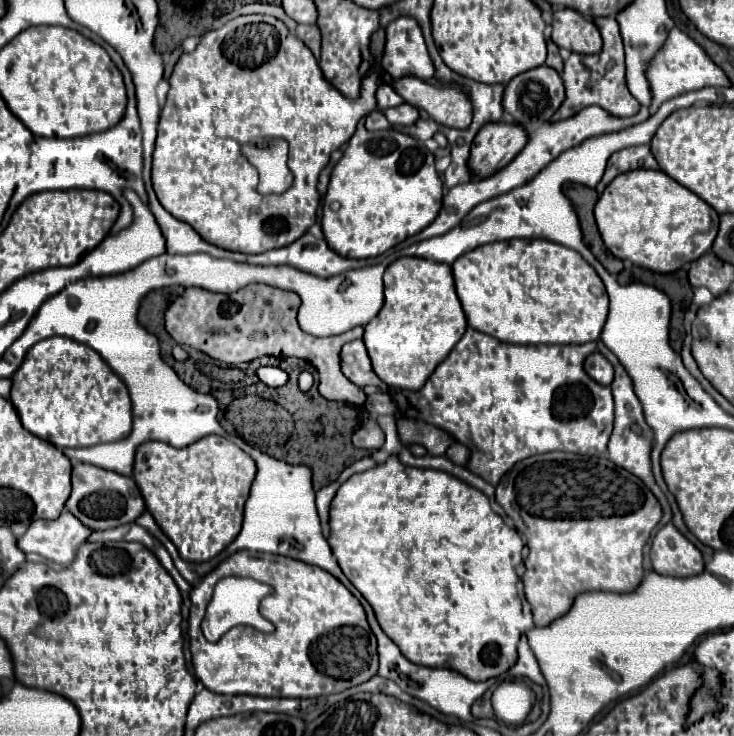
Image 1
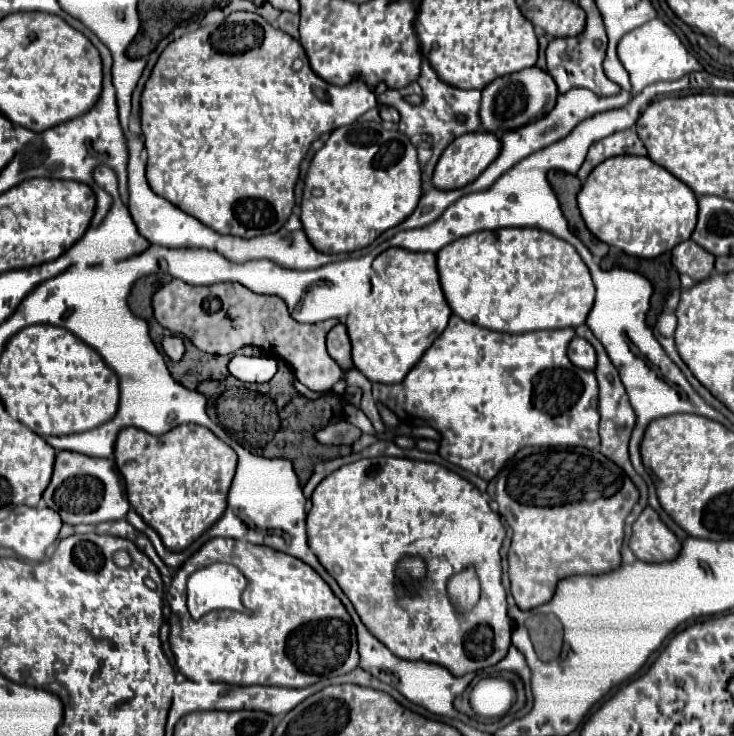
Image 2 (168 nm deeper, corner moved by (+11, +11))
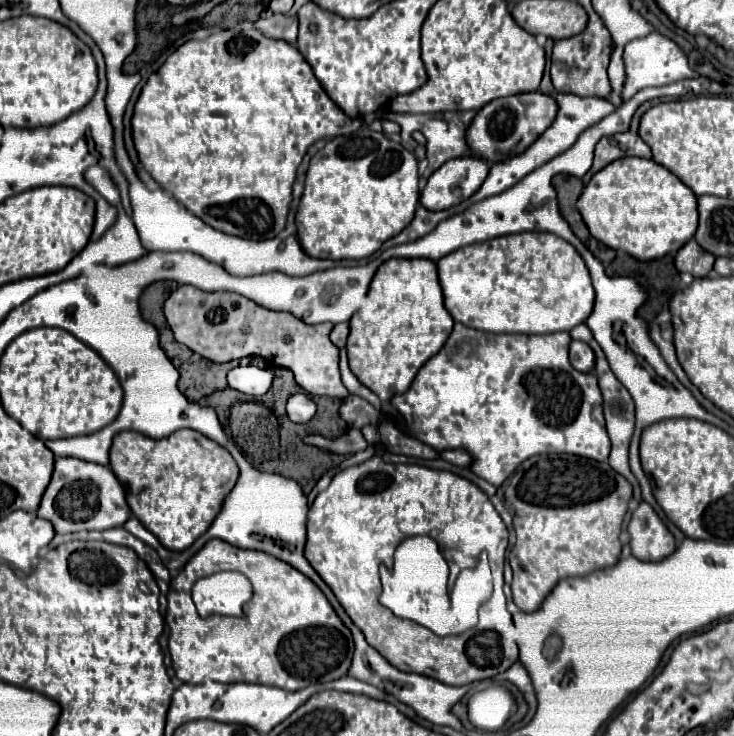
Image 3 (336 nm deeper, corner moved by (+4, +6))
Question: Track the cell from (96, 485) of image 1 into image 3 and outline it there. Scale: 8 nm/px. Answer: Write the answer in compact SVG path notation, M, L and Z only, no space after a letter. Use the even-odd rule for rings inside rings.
M71 456L55 460L51 482L37 510L37 516L47 518L55 526L57 534L69 534L81 530L107 530L123 526L129 514L131 510L125 500L125 490L111 472L111 468Z

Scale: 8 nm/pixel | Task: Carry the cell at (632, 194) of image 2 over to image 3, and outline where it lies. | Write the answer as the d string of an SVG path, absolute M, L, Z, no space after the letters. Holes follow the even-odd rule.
M627 156L607 164L585 186L577 208L591 236L637 260L675 254L697 230L697 196L675 174L647 158Z

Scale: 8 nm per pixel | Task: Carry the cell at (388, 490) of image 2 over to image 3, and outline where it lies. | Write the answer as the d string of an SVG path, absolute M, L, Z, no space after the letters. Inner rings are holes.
M373 454L369 460L345 468L337 472L327 486L327 490L319 492L315 502L309 508L309 522L307 522L307 544L305 544L305 558L315 568L315 572L327 582L327 586L333 590L339 604L345 608L349 618L355 622L355 626L361 628L365 640L369 646L373 646L391 666L423 674L429 678L437 678L443 684L449 686L465 686L477 680L493 678L513 666L519 658L515 636L513 636L513 620L505 606L505 594L503 594L503 564L505 564L505 548L509 540L509 530L493 504L489 502L487 494L479 490L473 482L447 472L447 470L433 470L417 464L387 464L383 462L381 454ZM409 536L431 536L439 542L443 548L443 554L451 564L457 568L463 568L463 560L479 556L481 550L487 550L489 564L493 572L493 594L487 602L483 602L479 610L479 622L477 626L469 628L463 634L457 636L437 636L431 630L411 622L397 618L379 604L381 594L381 582L379 582L379 564L393 564L393 552Z

